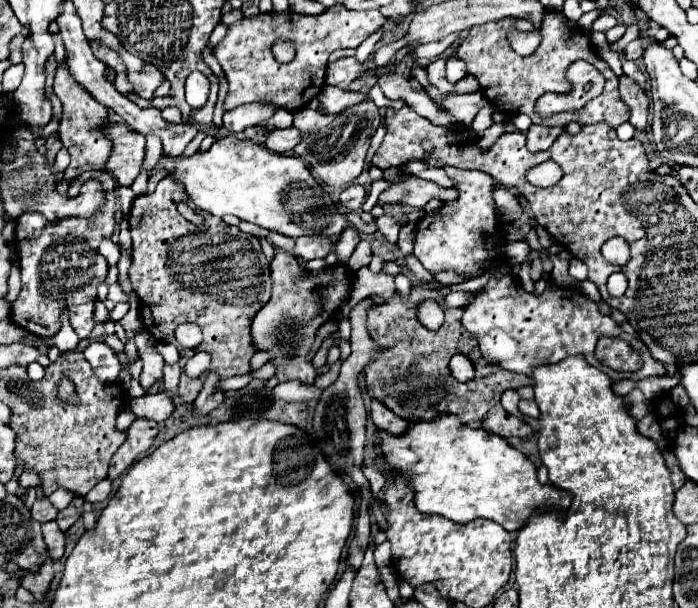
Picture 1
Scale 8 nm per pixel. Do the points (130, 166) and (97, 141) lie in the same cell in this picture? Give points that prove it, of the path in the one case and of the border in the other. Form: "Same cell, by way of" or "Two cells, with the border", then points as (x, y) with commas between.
Two cells, with the border (106, 171), (105, 162), (108, 162), (113, 147), (113, 143), (109, 140), (109, 135), (106, 133), (106, 125), (109, 122)

